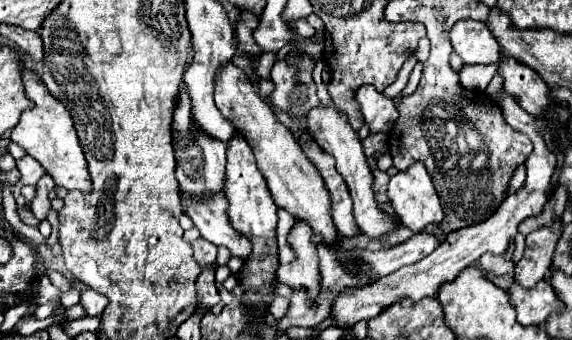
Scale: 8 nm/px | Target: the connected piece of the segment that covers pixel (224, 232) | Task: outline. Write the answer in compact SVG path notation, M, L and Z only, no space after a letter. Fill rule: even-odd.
M213 196L209 204L189 204L181 200L185 214L195 222L201 236L217 246L225 246L233 256L249 260L253 256L253 242L233 228L227 216L227 200L223 196Z

